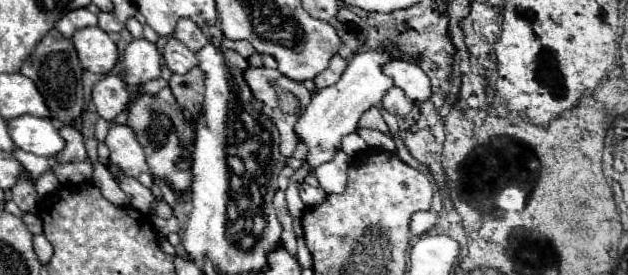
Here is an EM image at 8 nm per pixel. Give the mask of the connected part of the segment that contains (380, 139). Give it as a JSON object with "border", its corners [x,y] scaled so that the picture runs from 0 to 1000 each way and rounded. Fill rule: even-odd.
{"border":[[[573,465],[568,473],[568,480],[580,505],[588,538],[631,553],[631,527],[627,513],[624,502],[615,495],[613,487],[583,465]],[[607,535],[618,535],[618,542]]]}

